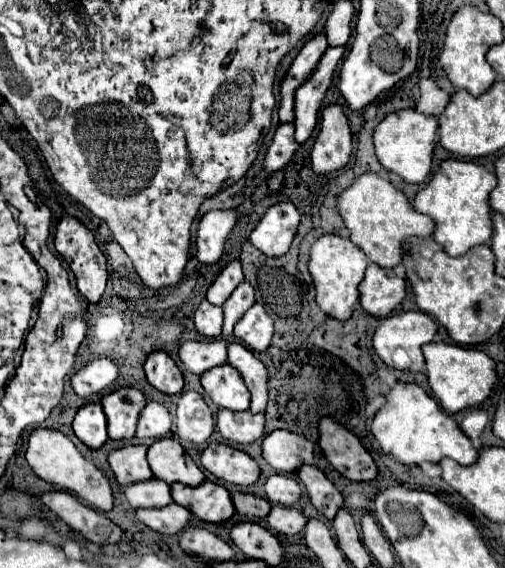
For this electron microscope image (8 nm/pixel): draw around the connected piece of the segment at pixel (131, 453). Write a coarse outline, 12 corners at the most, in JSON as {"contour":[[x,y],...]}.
{"contour":[[145,445],[109,455],[121,487],[153,479]]}

